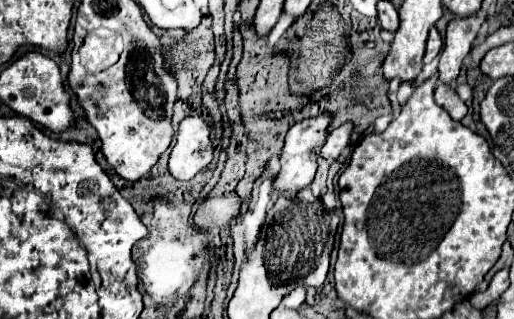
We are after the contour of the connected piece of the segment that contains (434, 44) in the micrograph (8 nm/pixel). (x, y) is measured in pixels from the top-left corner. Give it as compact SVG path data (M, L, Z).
M436 26L430 30L430 36L428 36L428 42L426 42L426 54L424 54L424 62L432 62L442 50L442 36L440 32L436 30Z

